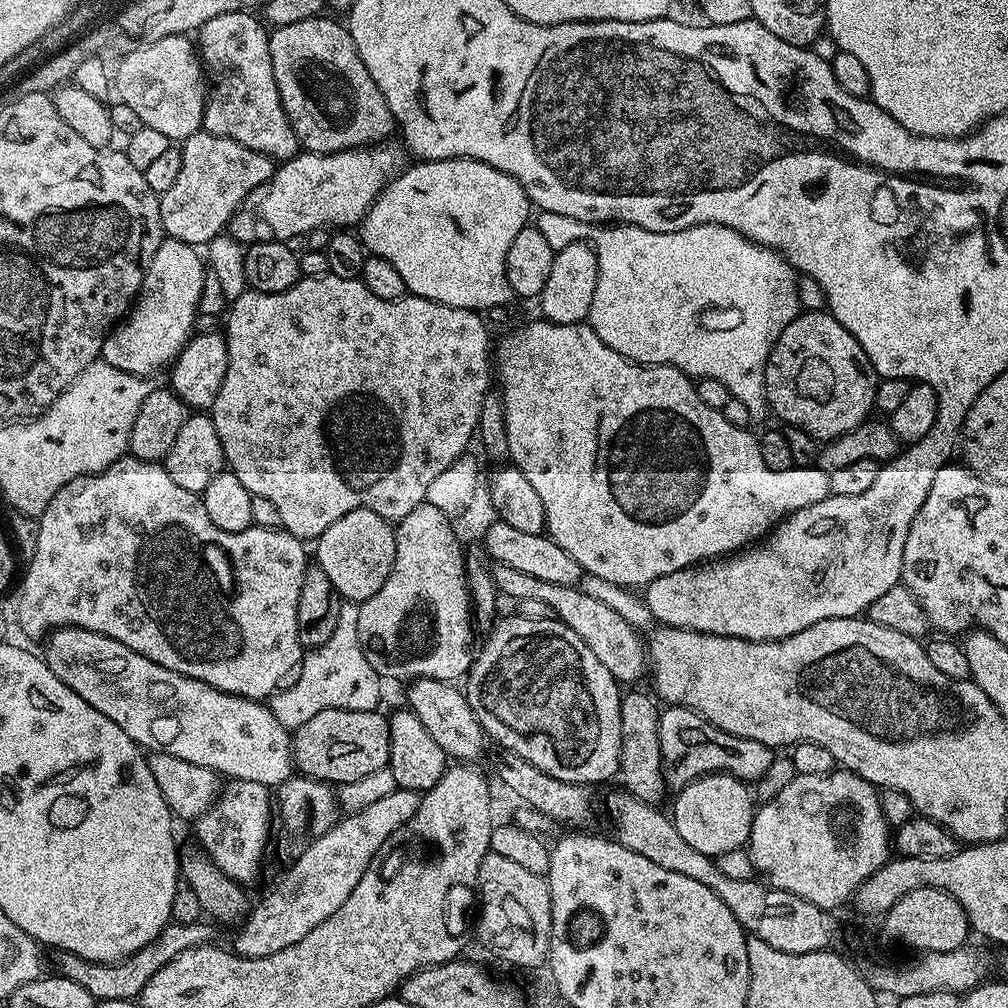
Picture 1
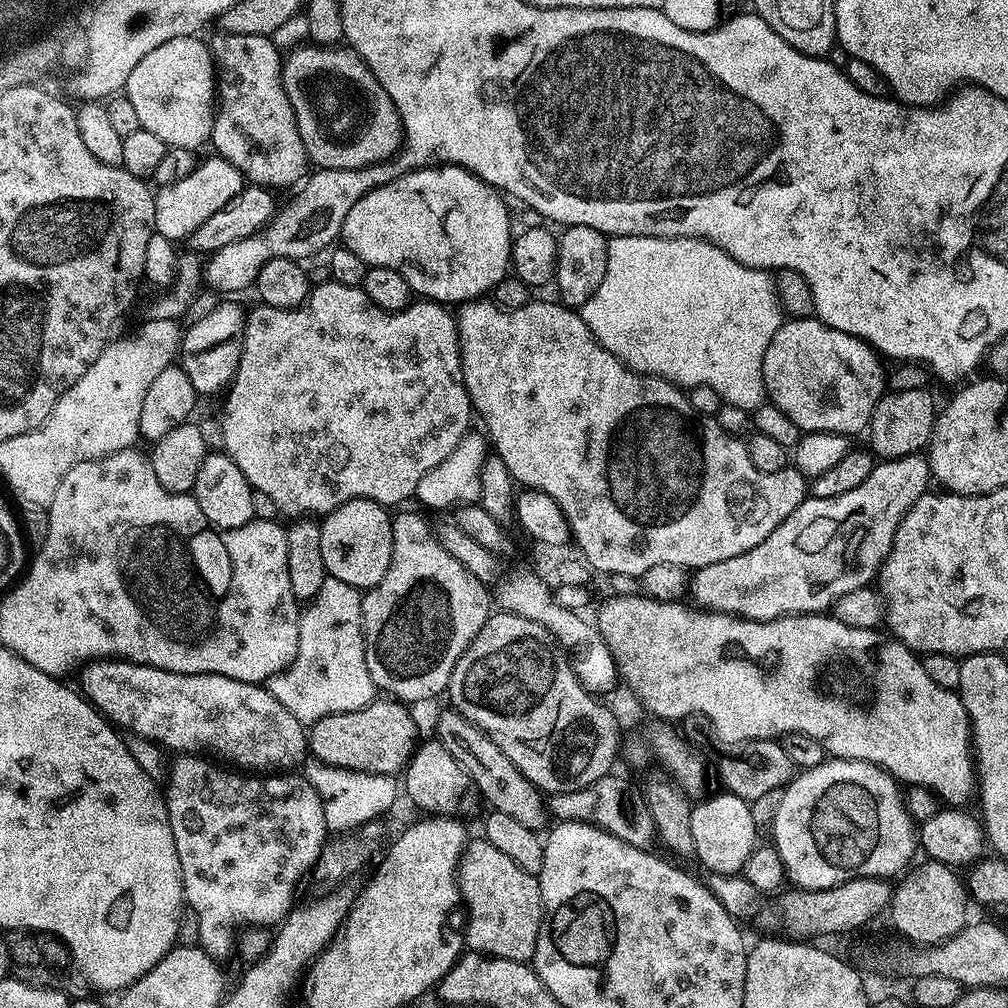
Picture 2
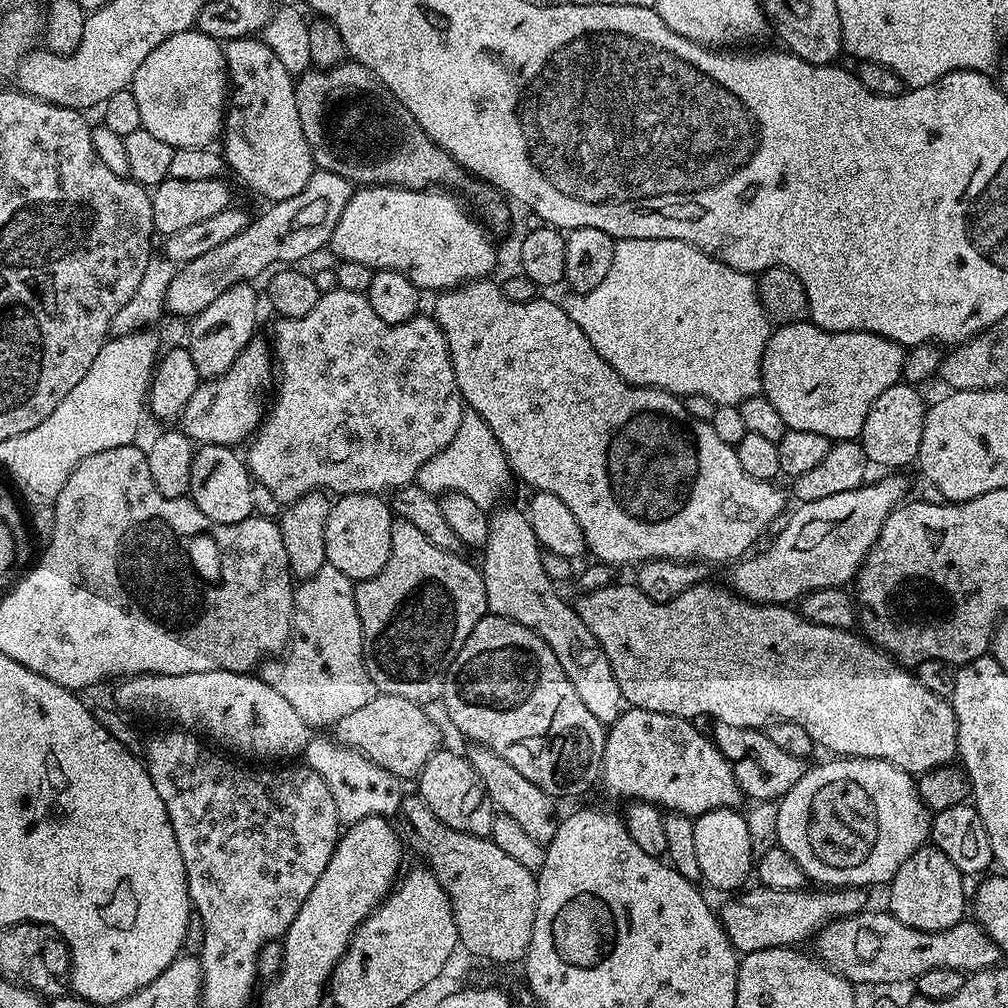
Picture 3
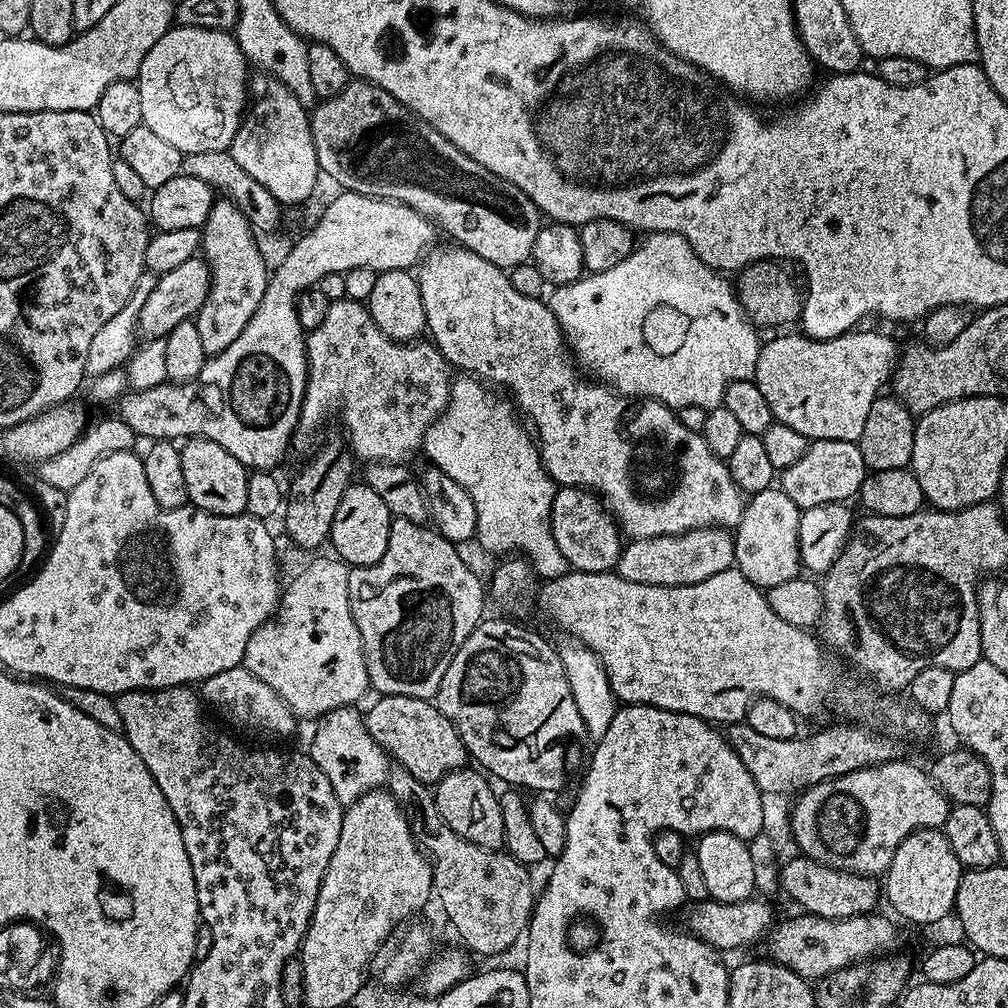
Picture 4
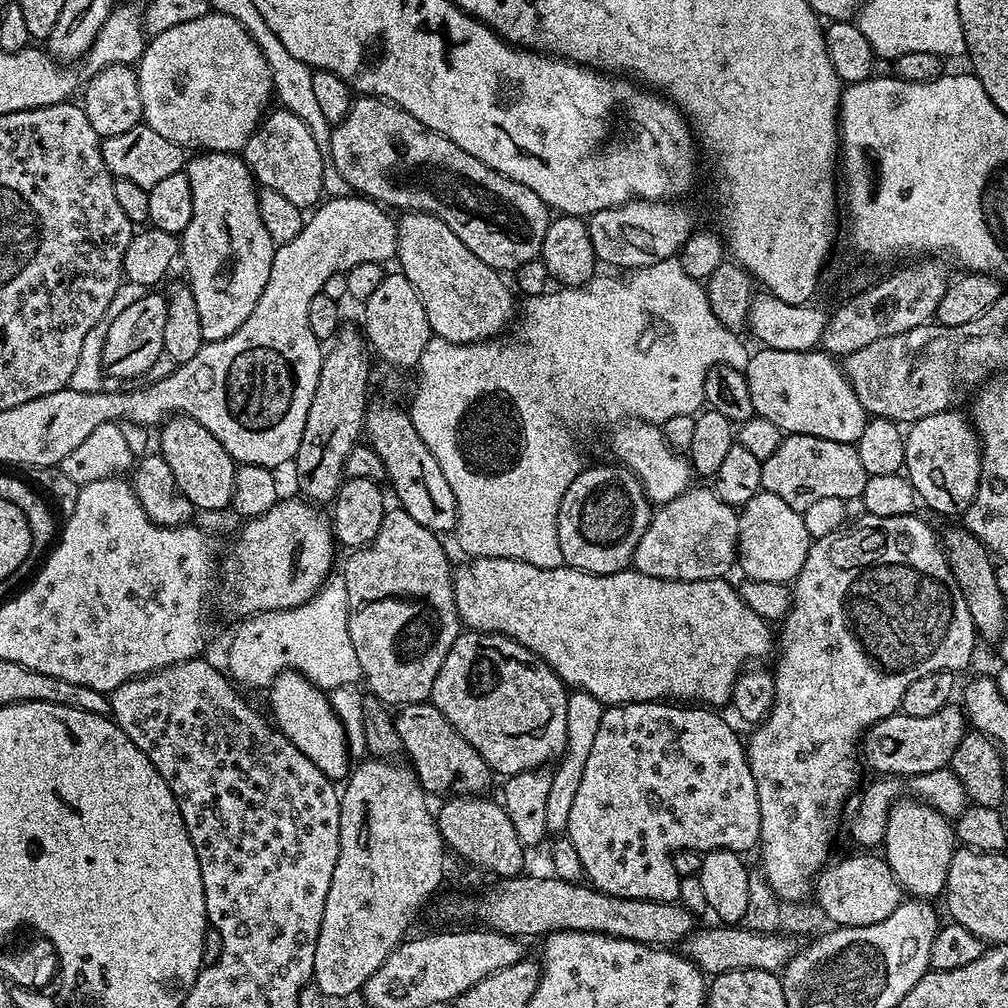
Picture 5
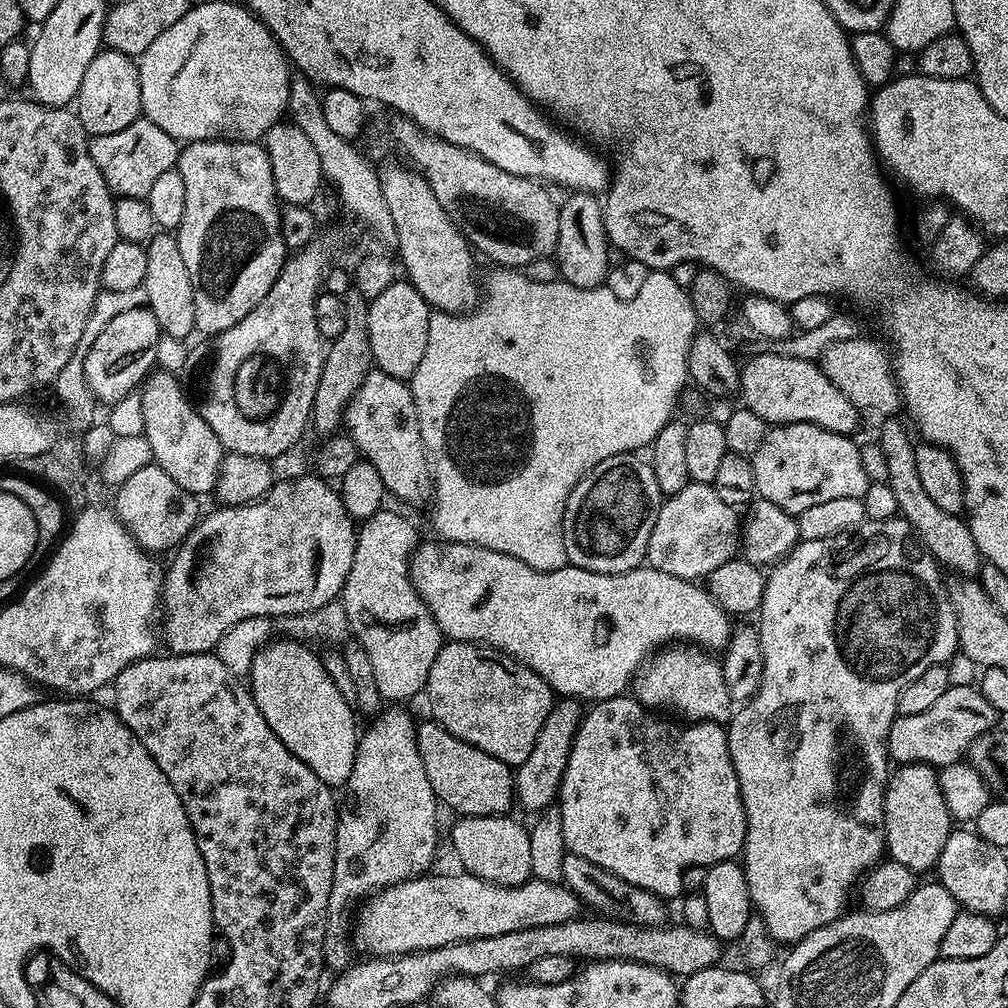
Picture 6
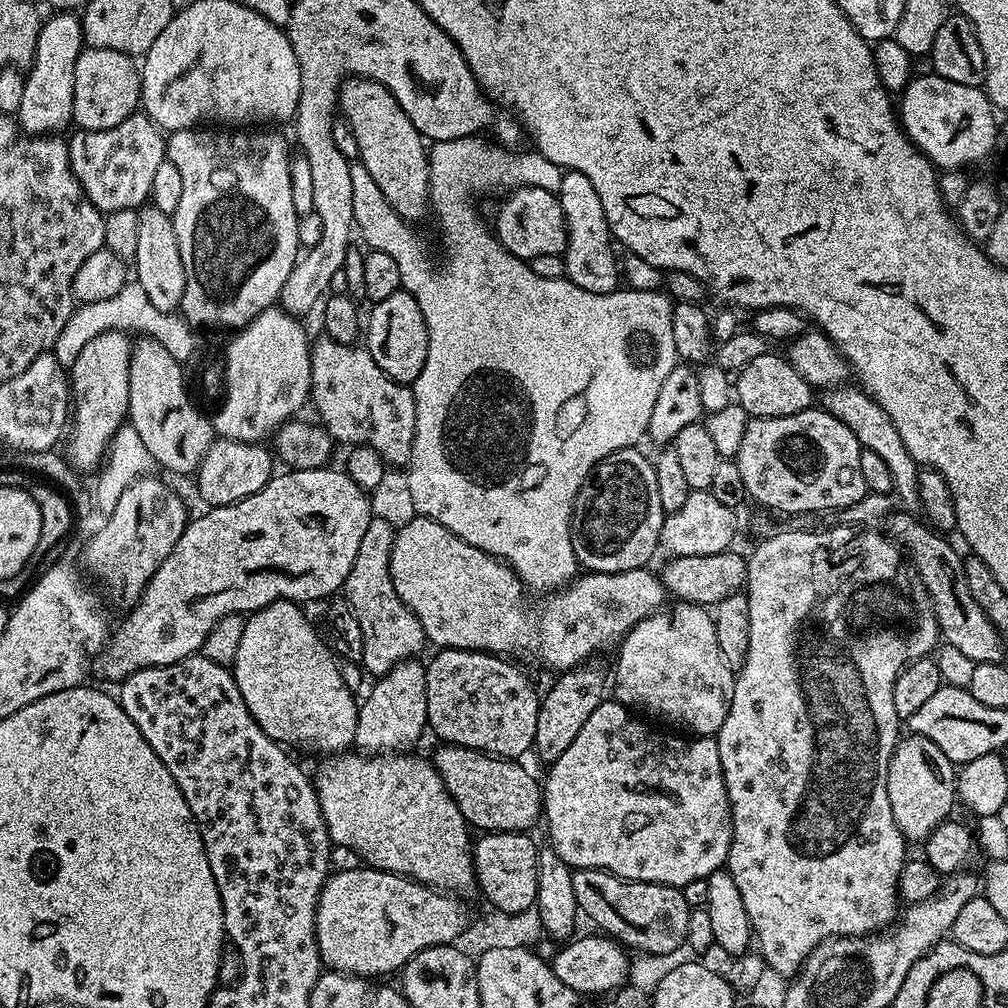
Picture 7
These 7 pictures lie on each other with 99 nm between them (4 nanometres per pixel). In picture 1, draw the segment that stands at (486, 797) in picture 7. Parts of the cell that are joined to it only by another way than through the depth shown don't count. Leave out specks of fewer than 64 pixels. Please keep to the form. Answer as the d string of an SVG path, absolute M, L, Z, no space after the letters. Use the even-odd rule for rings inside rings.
M322 710L322 714L314 714L310 722L302 722L302 726L292 732L292 758L295 767L303 775L313 780L323 780L332 786L343 786L350 783L364 781L367 775L374 774L375 771L382 771L388 768L388 759L390 758L390 726L388 725L388 716L383 711L375 712L347 712L346 710Z

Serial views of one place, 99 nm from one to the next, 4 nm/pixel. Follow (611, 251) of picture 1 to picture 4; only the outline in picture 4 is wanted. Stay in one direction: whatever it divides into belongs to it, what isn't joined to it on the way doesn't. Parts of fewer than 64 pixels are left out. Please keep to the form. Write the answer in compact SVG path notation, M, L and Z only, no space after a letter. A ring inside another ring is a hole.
M654 232L645 235L643 239L641 244L639 241L633 247L630 255L622 258L622 262L618 262L618 266L610 266L610 270L601 272L588 272L574 282L557 286L550 301L554 318L560 324L560 331L566 337L566 343L575 363L585 373L591 374L599 383L608 385L619 395L657 400L673 410L686 406L719 408L723 405L726 386L730 386L730 382L750 380L755 377L762 343L762 336L759 336L761 333L740 307L740 302L737 300L737 289L734 287L733 281L717 269L706 266L706 262L702 262L702 258L698 258L698 254L690 246L690 242L686 242L686 238L682 238L677 232Z

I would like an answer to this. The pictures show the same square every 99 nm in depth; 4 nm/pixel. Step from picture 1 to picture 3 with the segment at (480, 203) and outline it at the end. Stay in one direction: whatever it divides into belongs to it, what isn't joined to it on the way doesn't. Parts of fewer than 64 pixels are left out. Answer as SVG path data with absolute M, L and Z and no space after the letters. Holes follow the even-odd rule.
M391 186L357 187L350 202L346 202L346 210L342 210L342 218L338 218L338 226L334 226L330 252L340 260L362 262L374 270L401 272L421 290L447 290L459 288L470 280L483 280L496 264L496 248L488 237L489 229L459 202L461 203L448 190Z

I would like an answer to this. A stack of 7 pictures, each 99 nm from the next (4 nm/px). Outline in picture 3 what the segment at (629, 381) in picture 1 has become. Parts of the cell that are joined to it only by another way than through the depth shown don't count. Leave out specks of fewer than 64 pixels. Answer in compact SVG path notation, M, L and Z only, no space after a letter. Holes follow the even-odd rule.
M485 278L483 280L470 280L467 284L460 285L459 288L450 288L439 293L440 296L436 300L436 312L434 311L434 318L438 322L438 326L444 331L444 337L448 343L450 350L450 358L454 366L454 374L458 382L458 390L462 394L465 405L471 411L477 412L478 415L486 422L486 426L494 434L494 438L498 438L498 442L502 446L502 450L508 458L509 467L512 469L513 475L517 481L525 480L526 483L532 487L536 492L549 492L558 498L562 498L562 502L566 502L566 506L570 510L570 514L574 514L574 518L578 518L578 526L584 535L584 543L589 553L593 552L595 559L601 564L608 564L617 566L617 564L633 564L639 566L647 560L673 560L683 562L711 562L710 560L732 560L736 562L741 559L749 551L748 547L771 526L776 520L776 515L784 508L784 496L775 487L777 486L771 480L759 480L758 478L750 478L750 474L746 474L746 470L742 470L742 462L738 462L738 454L733 445L722 442L722 438L718 438L717 432L714 431L712 423L706 420L699 420L698 418L690 418L690 414L686 410L683 399L679 396L671 396L669 392L662 391L661 388L640 388L636 384L628 384L621 378L613 368L602 358L602 354L598 354L598 350L594 350L590 346L590 338L586 338L586 334L582 334L582 326L578 326L578 322L574 322L574 318L570 318L567 307L555 304L552 300L543 300L537 298L519 304L518 302L510 302L510 298L506 298L503 287L499 283L496 284L492 278Z

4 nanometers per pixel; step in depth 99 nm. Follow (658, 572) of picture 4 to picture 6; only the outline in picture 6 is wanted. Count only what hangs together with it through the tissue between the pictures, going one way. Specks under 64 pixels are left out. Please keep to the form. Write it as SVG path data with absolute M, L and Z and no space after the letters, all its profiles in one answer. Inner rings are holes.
M689 482L678 494L667 497L655 520L647 544L649 567L675 577L700 580L723 563L735 559L740 548L740 516L722 501L712 485Z

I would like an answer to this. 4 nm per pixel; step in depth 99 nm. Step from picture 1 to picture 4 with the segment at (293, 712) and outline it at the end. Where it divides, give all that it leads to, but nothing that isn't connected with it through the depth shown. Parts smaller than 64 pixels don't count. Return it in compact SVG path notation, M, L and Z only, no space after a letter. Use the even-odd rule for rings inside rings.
M327 554L328 556L320 556L317 560L312 560L296 577L292 580L292 585L283 589L280 597L280 607L274 619L262 625L250 636L249 642L246 644L246 654L243 655L243 667L250 670L256 678L261 678L262 682L266 682L266 686L270 686L270 690L274 690L296 713L297 717L312 716L319 718L327 714L328 711L338 710L339 707L355 705L358 700L364 696L364 691L369 691L368 683L368 663L364 657L364 647L362 646L362 638L358 634L358 626L354 622L354 614L350 614L350 582L348 574L350 571L349 565L335 555Z

